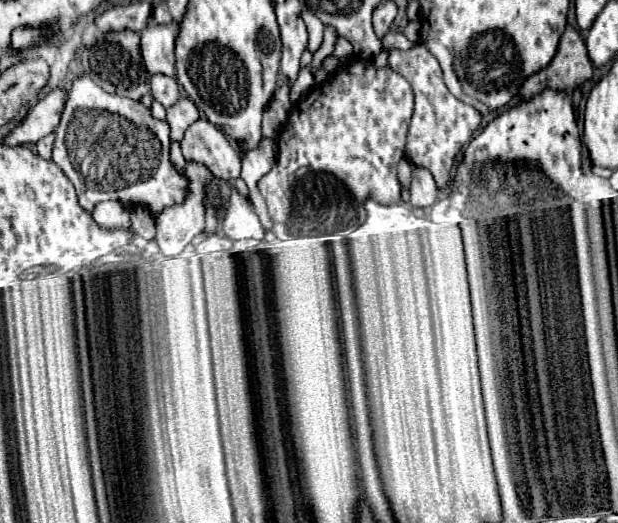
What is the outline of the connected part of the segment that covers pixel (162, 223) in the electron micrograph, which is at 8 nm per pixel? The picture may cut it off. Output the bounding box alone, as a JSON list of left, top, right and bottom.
[157,163,215,257]

